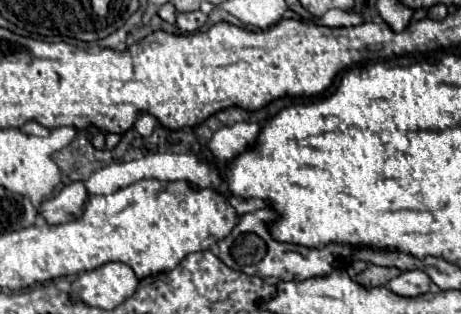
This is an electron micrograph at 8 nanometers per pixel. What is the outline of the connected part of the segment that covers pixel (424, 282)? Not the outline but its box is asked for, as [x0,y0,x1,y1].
[389,271,431,297]

